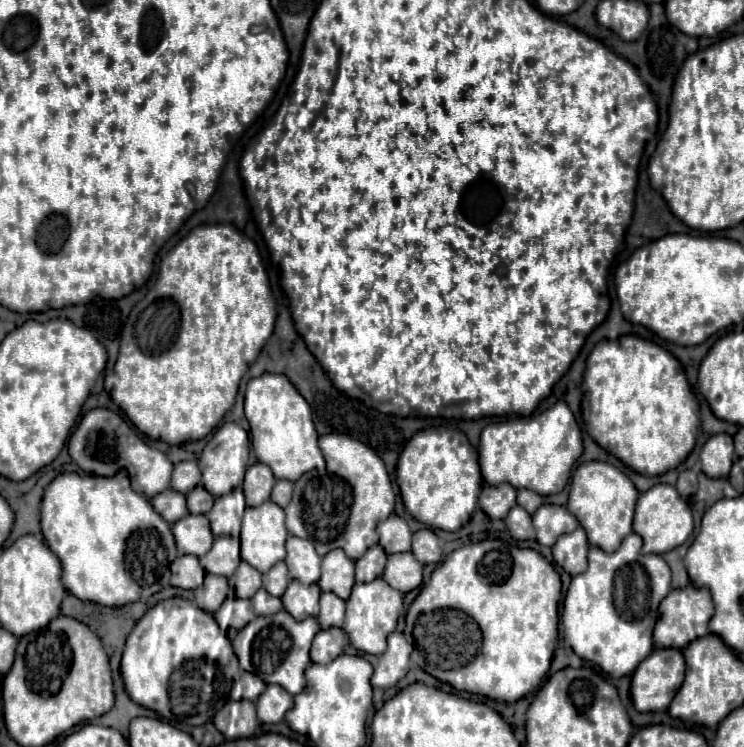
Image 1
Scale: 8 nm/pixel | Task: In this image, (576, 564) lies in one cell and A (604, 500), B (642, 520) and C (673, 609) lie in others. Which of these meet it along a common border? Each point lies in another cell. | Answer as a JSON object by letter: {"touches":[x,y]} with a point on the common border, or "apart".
{"A":{"touches":[586,535]},"B":"apart","C":"apart"}

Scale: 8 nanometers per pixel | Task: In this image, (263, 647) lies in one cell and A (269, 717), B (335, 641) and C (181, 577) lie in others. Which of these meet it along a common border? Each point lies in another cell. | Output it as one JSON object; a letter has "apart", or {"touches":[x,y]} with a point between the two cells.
{"A":{"touches":[281,687]},"B":{"touches":[311,644]},"C":"apart"}

